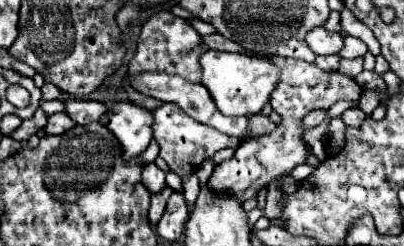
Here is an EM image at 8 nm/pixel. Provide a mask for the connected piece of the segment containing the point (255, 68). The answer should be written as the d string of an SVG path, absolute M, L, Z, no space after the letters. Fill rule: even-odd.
M209 50L199 58L199 64L203 70L201 84L209 90L219 112L223 112L225 116L247 116L261 112L279 80L279 68L265 58L249 58L243 54Z

